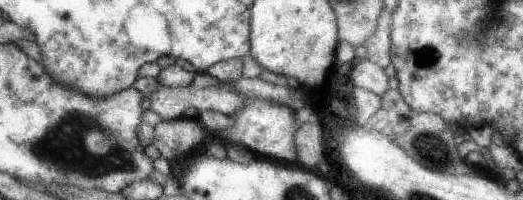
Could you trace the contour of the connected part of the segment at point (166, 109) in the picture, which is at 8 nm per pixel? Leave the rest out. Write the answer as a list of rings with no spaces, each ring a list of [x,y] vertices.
[[[227,82],[221,83],[211,88],[199,88],[193,84],[188,84],[184,87],[158,86],[149,96],[149,109],[158,114],[163,121],[176,119],[184,114],[184,110],[189,107],[198,111],[212,110],[221,114],[231,116],[242,104],[244,98],[239,95],[233,88],[232,84]]]

